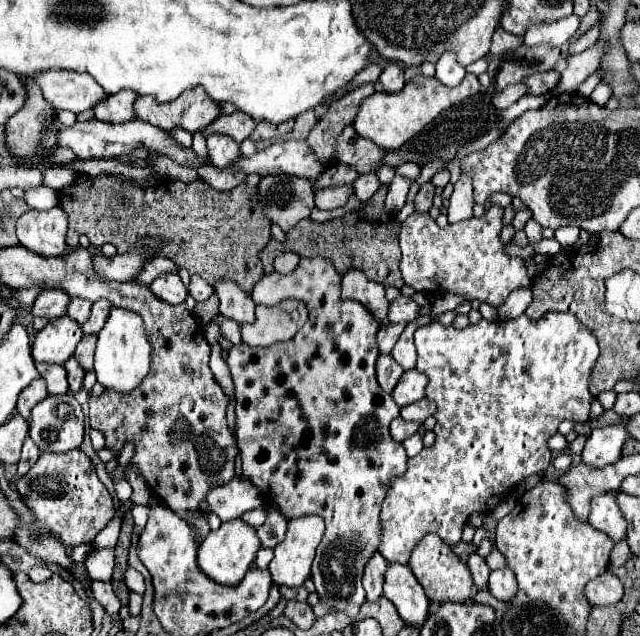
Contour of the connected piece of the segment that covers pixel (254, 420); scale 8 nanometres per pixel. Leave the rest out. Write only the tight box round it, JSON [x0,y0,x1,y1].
[228,259,406,611]

